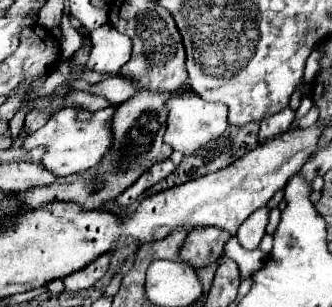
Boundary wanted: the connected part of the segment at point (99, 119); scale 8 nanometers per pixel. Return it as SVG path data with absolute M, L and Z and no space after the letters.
M107 107L107 109L91 113L91 117L87 121L81 121L79 111L61 109L47 121L45 127L41 127L33 135L29 135L23 143L23 147L33 149L37 145L45 145L47 151L45 151L41 163L55 175L83 173L87 169L97 167L103 161L103 157L109 153L109 149L113 145L113 115L115 115L115 107Z

